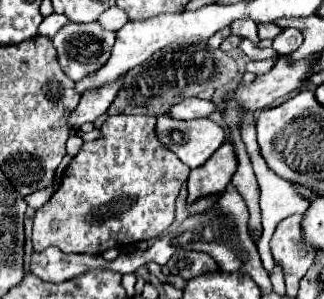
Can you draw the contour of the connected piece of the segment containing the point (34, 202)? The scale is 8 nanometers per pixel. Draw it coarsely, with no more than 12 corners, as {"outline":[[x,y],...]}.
{"outline":[[58,182],[46,186],[40,192],[26,196],[30,208],[40,208],[46,204]]}

